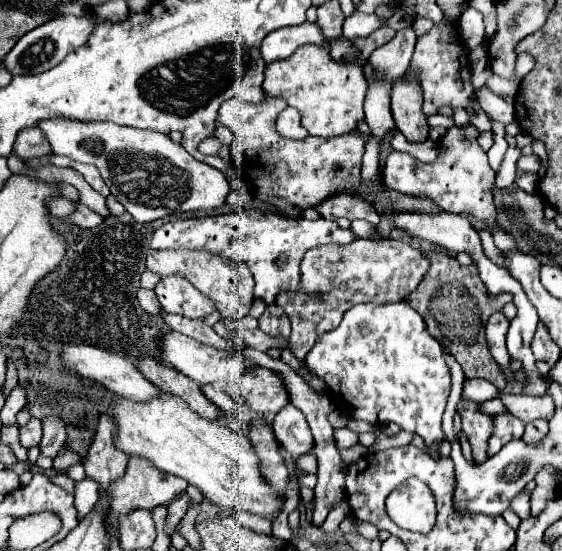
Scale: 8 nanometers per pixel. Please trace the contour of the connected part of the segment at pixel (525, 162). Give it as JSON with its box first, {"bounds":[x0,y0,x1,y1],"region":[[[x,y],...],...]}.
{"bounds":[517,155,541,173],"region":[[[521,155],[521,159],[517,161],[517,167],[523,171],[538,173],[541,161],[537,155]]]}

